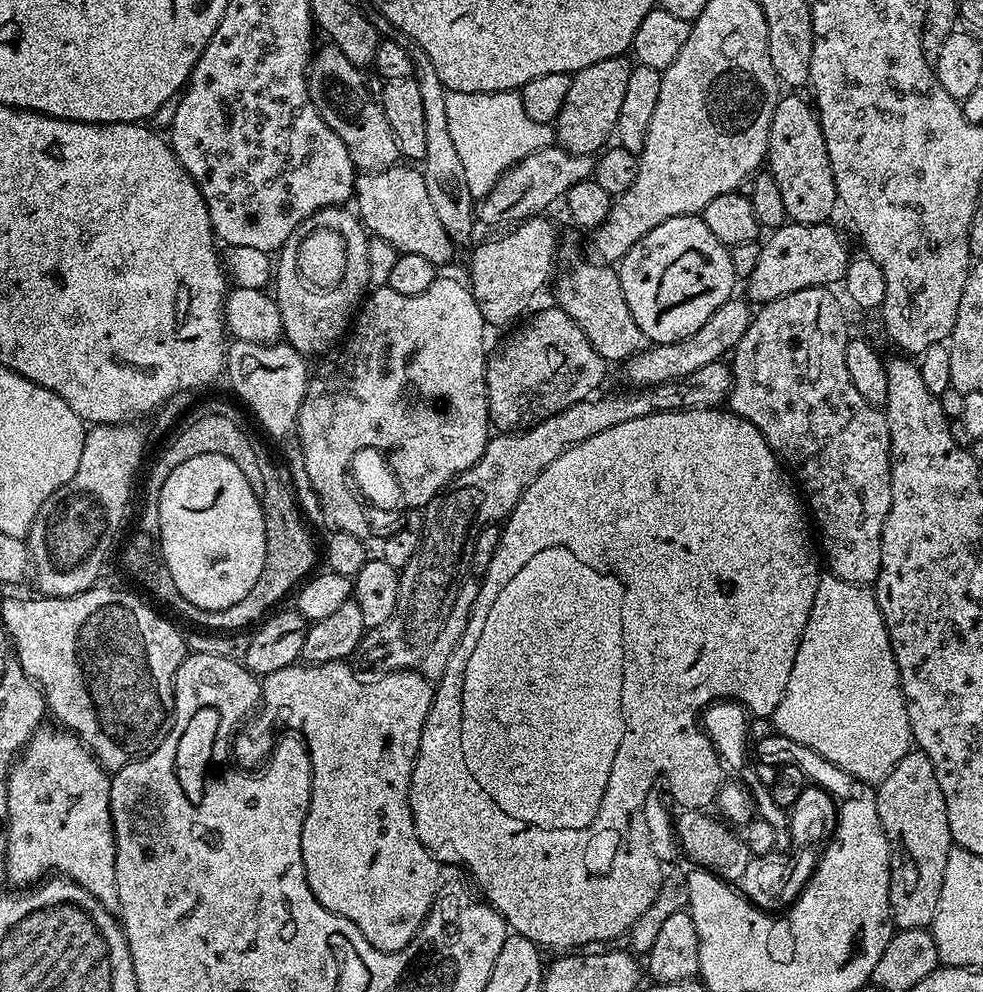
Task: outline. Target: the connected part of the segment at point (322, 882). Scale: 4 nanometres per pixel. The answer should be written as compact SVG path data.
M335 660L325 664L300 662L286 668L279 677L278 691L272 694L272 701L276 705L294 706L294 722L312 763L310 806L302 826L306 882L314 898L326 910L354 922L370 946L383 952L397 952L424 925L441 887L441 865L418 838L408 801L412 767L416 764L422 730L434 699L434 684L419 670L392 670L396 672L388 672L377 680L363 680L350 665Z

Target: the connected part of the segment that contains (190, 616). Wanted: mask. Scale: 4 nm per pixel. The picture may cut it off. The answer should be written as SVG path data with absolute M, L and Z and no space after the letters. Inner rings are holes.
M142 506L140 522L145 530L136 533L124 550L124 566L127 572L152 595L174 608L178 615L184 616L190 623L197 624L200 628L213 628L216 632L232 632L235 628L246 627L247 624L255 625L257 622L263 621L279 605L276 603L288 591L291 593L309 575L309 572L306 571L306 562L310 558L310 546L306 546L306 544L302 546L302 540L306 542L306 534L302 534L302 530L270 530L270 540L266 540L266 562L258 582L254 582L254 590L250 590L250 594L246 594L246 598L242 598L242 602L238 602L226 610L202 610L198 606L194 606L194 602L186 602L186 598L179 593L178 586L175 585L174 578L170 575L169 567L165 564L164 556L159 550L159 539L154 533L159 527L158 512L152 512L152 516L148 516L148 509ZM292 538L300 542L300 546L298 546L300 550L290 550Z

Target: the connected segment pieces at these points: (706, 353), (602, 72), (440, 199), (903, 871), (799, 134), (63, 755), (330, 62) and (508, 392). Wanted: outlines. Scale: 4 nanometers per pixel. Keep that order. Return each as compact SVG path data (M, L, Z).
M733 298L718 306L718 310L714 310L714 314L710 314L710 318L706 318L706 322L702 322L694 334L678 342L649 346L629 358L626 361L628 380L632 383L629 385L642 389L651 388L654 384L669 384L672 380L679 380L681 376L698 370L698 366L706 366L706 362L724 360L735 349L742 334L746 334L754 315L753 309L741 300Z
M627 55L606 58L572 76L570 94L566 94L566 102L562 102L562 110L554 121L554 140L559 147L570 154L595 157L615 137L618 113L633 70L628 60Z
M379 14L372 16L372 24L383 39L398 42L398 46L402 46L412 59L412 78L418 82L418 90L421 91L422 97L422 112L425 115L426 154L422 161L422 171L426 182L426 192L430 202L433 203L434 214L445 227L446 234L451 238L453 245L458 248L466 245L469 247L473 243L472 236L474 226L476 227L476 202L466 183L465 171L462 167L462 160L458 156L458 150L455 149L454 142L451 141L446 121L447 88L444 87L426 52L421 47L416 46L408 35L402 34L400 28L394 27L387 18Z
M910 750L900 759L897 764L892 765L890 774L881 780L876 788L876 801L878 802L878 818L882 822L882 830L886 830L886 838L892 855L892 869L890 870L890 910L892 911L892 923L897 929L901 928L928 928L932 923L934 914L938 910L938 898L942 894L942 874L946 874L946 858L948 852L954 847L952 835L950 834L950 822L946 818L946 798L942 798L942 786L938 786L938 774L934 774L934 762L924 752Z
M781 95L774 106L774 118L770 122L768 139L767 171L772 173L774 182L778 182L778 191L782 193L782 202L786 205L788 220L794 224L823 224L831 221L832 211L837 211L836 183L834 170L830 166L830 154L826 150L824 135L820 129L820 117L815 107L800 96Z
M46 726L38 727L36 732L29 738L28 745L24 747L24 751L12 761L12 768L8 771L8 781L6 782L8 845L4 848L4 872L8 875L10 883L20 884L16 886L32 886L37 882L43 881L49 874L56 873L61 877L73 880L78 886L85 888L105 910L119 909L118 886L116 885L116 839L112 833L112 803L110 802L112 776L109 769L101 766L99 760L92 755L90 749L79 738L67 730L52 728L46 728Z
M331 42L325 48L317 47L308 66L308 93L318 114L342 138L353 164L361 173L381 172L393 168L401 159L394 130L386 122L380 97L368 85L365 69L350 62Z
M558 306L544 308L521 332L512 336L512 341L487 361L484 369L486 386L488 387L488 418L493 429L500 432L531 428L539 420L558 414L578 402L589 399L597 391L596 388L604 380L606 362L590 346L586 334Z

